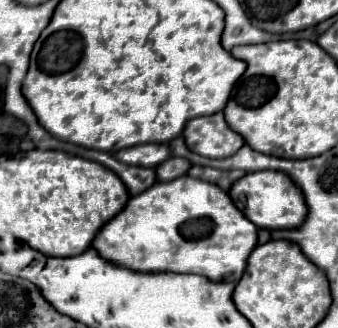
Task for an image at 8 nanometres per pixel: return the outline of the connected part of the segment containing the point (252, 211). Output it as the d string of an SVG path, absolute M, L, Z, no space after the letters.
M280 171L246 173L230 187L228 195L234 201L234 205L244 213L244 217L252 221L256 227L294 229L296 225L300 225L300 221L304 221L304 197L300 195L300 189L292 183L292 179L286 173Z

